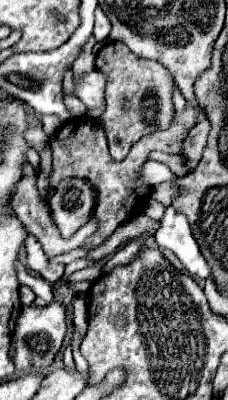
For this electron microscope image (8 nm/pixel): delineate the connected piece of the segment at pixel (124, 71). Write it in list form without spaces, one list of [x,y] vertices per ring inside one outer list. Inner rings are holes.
[[[108,43],[96,57],[96,69],[102,71],[108,79],[106,85],[108,105],[102,117],[98,119],[98,125],[104,129],[110,149],[130,149],[140,137],[170,127],[174,119],[172,93],[176,85],[172,73],[162,63],[134,55],[132,51],[128,51],[124,43]],[[126,99],[130,103],[128,111],[122,109],[122,103]]]

